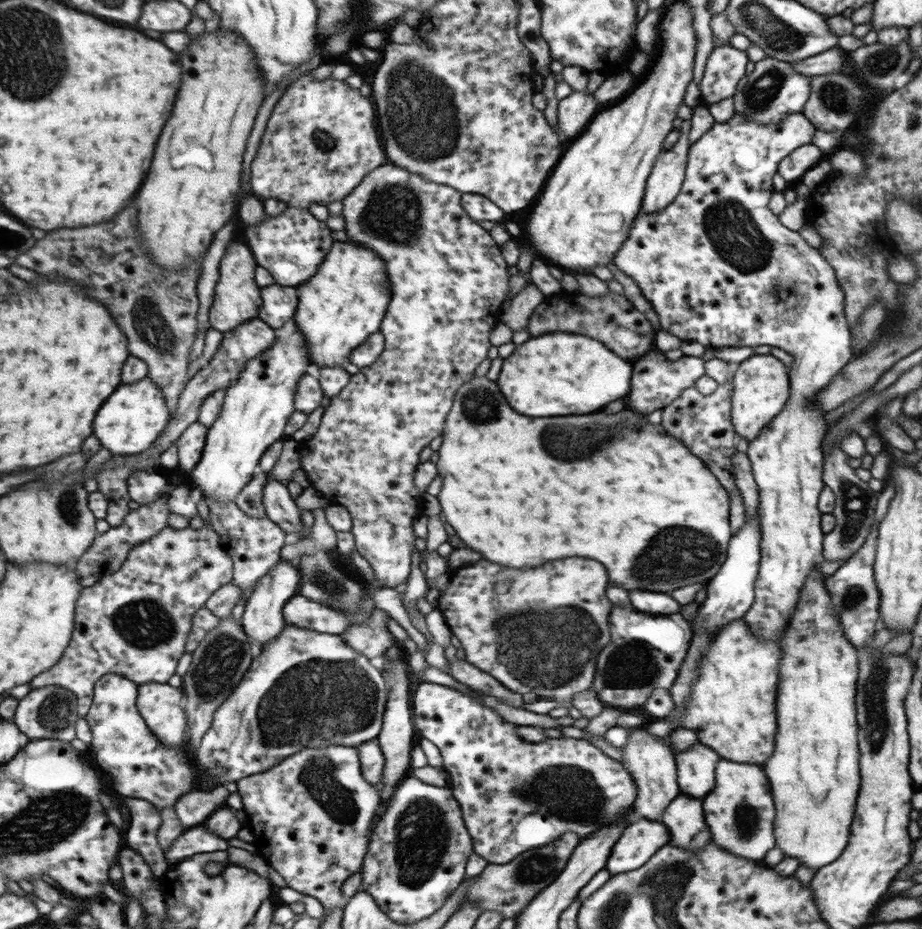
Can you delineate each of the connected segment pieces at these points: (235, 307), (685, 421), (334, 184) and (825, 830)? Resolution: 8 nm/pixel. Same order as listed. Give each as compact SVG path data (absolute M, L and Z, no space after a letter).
M232 242L226 258L222 262L220 270L222 278L218 282L216 303L212 307L211 322L214 329L222 330L225 333L230 332L230 330L236 330L244 322L260 317L260 310L265 301L262 298L262 288L256 284L259 265L248 242Z
M728 362L728 366L730 366L728 383L719 384L709 395L703 394L695 387L686 388L674 402L670 402L662 409L661 424L666 428L666 432L670 432L670 436L676 436L678 440L686 442L686 446L690 444L690 448L698 452L698 456L706 462L722 485L733 495L736 486L734 486L734 466L730 464L732 464L732 452L736 446L734 444L736 432L734 432L734 424L730 424L730 394L733 387L732 379L739 364Z
M314 72L298 78L278 102L262 138L253 166L256 196L264 201L277 199L288 203L290 207L308 209L314 203L330 206L332 202L344 202L348 196L353 195L354 188L360 185L364 176L386 164L386 152L382 148L376 112L374 102L344 80L318 80Z
M819 558L804 590L801 591L797 608L794 608L793 620L790 620L789 627L778 642L784 652L779 669L780 683L776 690L778 730L774 736L774 752L763 765L768 773L776 804L776 846L781 848L786 857L792 856L800 860L800 865L816 871L834 862L846 849L848 836L852 836L850 824L853 824L852 816L856 816L854 804L861 784L858 774L860 748L856 722L856 648L846 637L841 617L834 612L833 598L820 569L821 562Z

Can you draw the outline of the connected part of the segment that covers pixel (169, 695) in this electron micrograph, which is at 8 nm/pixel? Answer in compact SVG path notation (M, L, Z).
M149 683L140 690L141 714L156 736L172 748L188 742L189 712L184 708L184 698L187 698L185 689L169 683Z

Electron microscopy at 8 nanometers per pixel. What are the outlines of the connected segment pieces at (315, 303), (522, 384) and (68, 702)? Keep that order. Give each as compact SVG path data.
M339 236L321 271L308 284L302 284L299 292L302 304L296 325L308 336L314 363L324 368L345 367L353 352L380 330L391 296L389 272L386 262L372 248Z
M552 332L538 338L530 338L522 346L514 350L512 356L504 360L504 366L498 377L498 384L502 384L502 392L510 396L510 404L514 410L534 418L548 418L548 416L568 416L568 414L590 414L598 408L622 398L630 390L630 380L633 378L633 363L626 358L619 357L617 353L602 342L574 336L564 332Z
M57 685L36 688L30 692L30 696L27 695L22 699L20 710L15 718L22 732L31 739L50 738L72 742L78 738L77 726L82 718L79 714L78 695L72 690Z

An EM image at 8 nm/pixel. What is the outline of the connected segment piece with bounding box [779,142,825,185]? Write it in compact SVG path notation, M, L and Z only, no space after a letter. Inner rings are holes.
M813 142L805 144L805 146L798 147L782 161L779 174L793 185L800 181L807 171L811 171L814 166L821 163L823 159L825 159L824 153L821 148L818 148L818 145Z

